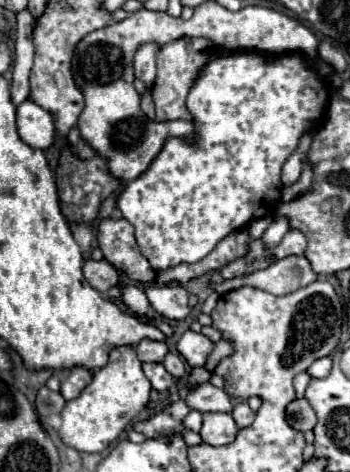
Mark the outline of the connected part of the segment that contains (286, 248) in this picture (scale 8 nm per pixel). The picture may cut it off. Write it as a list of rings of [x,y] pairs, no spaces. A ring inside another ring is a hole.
[[[290,229],[290,231],[284,235],[282,243],[270,251],[270,255],[278,257],[278,259],[288,257],[288,255],[300,255],[300,257],[302,257],[302,255],[304,255],[304,249],[306,249],[306,237],[304,237],[300,231]]]

